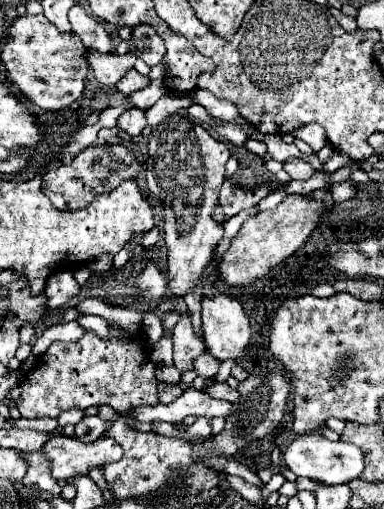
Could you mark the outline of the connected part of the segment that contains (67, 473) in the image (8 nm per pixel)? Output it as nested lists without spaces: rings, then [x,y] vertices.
[[[70,437],[50,439],[42,453],[52,463],[52,477],[68,481],[76,475],[88,475],[94,467],[104,467],[122,459],[122,447],[112,437],[102,437],[94,443],[74,441]]]

